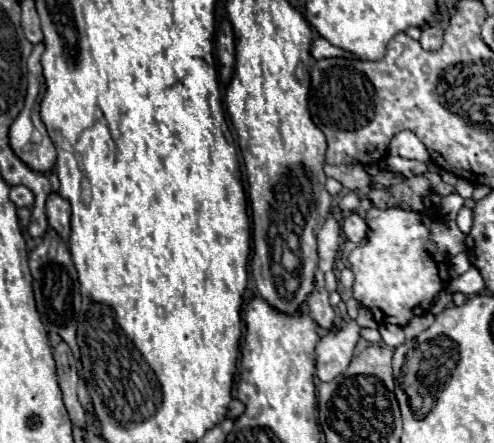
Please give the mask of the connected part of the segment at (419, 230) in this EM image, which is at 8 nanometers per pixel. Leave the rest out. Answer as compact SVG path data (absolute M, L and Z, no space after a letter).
M373 206L367 212L371 238L349 254L349 262L355 274L353 298L371 310L377 324L407 324L413 316L429 312L433 298L445 288L449 280L449 262L429 238L433 218L441 220L441 216L427 216L425 212L401 208L379 210Z

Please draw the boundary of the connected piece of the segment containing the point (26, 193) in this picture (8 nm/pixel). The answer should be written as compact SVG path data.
M13 186L11 188L11 200L17 206L31 206L33 204L33 192L27 186Z

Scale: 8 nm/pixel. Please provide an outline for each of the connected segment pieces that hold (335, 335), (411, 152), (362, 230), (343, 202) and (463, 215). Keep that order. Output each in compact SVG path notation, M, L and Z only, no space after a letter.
M351 320L343 330L331 330L327 332L317 348L315 348L315 362L317 362L317 378L321 382L331 382L339 374L345 372L353 358L353 348L357 344L361 326Z
M409 130L399 132L393 140L391 140L391 148L389 148L391 156L401 156L407 160L419 160L427 166L427 172L437 172L437 166L431 162L431 156L425 148L425 144Z
M349 214L345 220L343 220L343 234L347 236L347 240L351 240L351 242L361 242L363 238L365 238L365 234L367 234L367 224L365 224L365 220L359 216L359 214Z
M347 192L347 194L339 200L339 208L341 208L343 212L353 212L353 210L357 210L357 208L359 208L359 196L357 196L357 192Z
M461 208L461 212L457 214L457 226L463 234L469 234L471 230L471 224L473 224L473 214L469 208Z

